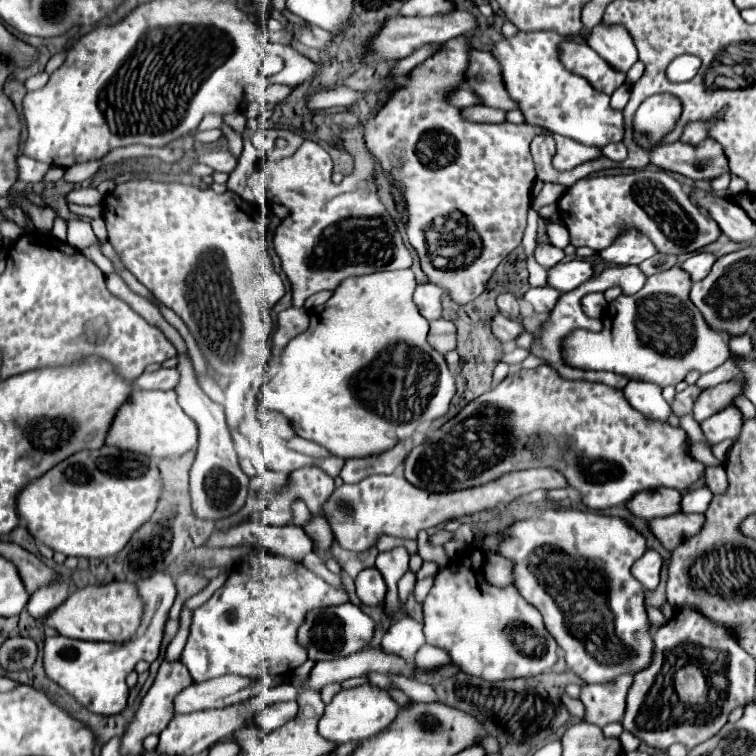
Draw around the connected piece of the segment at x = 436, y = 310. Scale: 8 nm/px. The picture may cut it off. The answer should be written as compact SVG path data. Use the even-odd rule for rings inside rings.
M430 282L416 286L414 302L426 320L436 320L442 316L442 302L440 302L442 294L444 294L444 290Z

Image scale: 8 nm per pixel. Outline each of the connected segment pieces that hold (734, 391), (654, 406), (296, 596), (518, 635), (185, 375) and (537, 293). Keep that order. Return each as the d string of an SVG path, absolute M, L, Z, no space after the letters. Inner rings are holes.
M730 380L730 382L722 382L718 386L712 386L704 392L700 392L700 396L694 402L694 420L702 422L706 418L710 418L712 414L720 412L726 408L726 404L732 402L734 396L742 394L742 382L740 380Z
M630 380L622 388L622 394L628 400L628 404L634 404L634 408L638 408L642 416L656 422L668 422L672 410L668 402L662 398L662 390L656 384Z
M252 548L246 556L246 566L242 572L232 572L222 588L218 588L208 602L194 610L190 636L182 652L182 662L188 666L194 682L206 682L224 674L238 674L248 678L260 678L264 674L282 676L296 670L304 660L308 660L306 650L296 642L296 630L304 620L304 614L312 608L336 606L348 602L348 590L342 586L332 586L318 574L310 572L300 560L282 554L270 554L260 548Z
M468 550L458 570L444 568L424 600L424 636L432 646L450 652L452 662L470 676L484 680L530 678L548 672L558 660L558 644L544 630L544 638L528 626L544 626L540 612L528 604L514 586L496 588L482 576L484 558L478 550Z
M178 354L176 370L180 372L180 384L176 384L174 392L178 394L178 404L182 410L196 422L198 426L198 452L194 466L190 470L190 490L192 490L192 508L198 518L206 520L222 520L236 514L248 496L248 476L242 472L238 464L238 456L234 450L234 442L230 438L224 408L212 402L200 388L190 356Z
M544 286L544 288L530 288L522 298L526 302L530 302L536 312L544 312L546 314L546 312L550 312L554 308L556 300L560 298L560 292L554 290L554 288L548 288L548 286Z

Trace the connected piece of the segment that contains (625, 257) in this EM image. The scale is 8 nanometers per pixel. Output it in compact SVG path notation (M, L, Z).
M636 228L624 230L618 234L618 238L600 252L600 256L606 262L626 266L626 264L640 264L646 258L656 254L656 246L650 242L650 238Z

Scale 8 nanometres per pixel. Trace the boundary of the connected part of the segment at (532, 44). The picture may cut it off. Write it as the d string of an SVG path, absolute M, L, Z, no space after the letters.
M518 32L512 38L502 38L492 44L492 54L500 64L500 74L508 96L518 104L526 124L538 124L550 132L562 134L586 146L606 146L620 142L624 136L622 112L610 108L610 96L590 90L590 82L564 68L558 46L568 38L552 32Z

